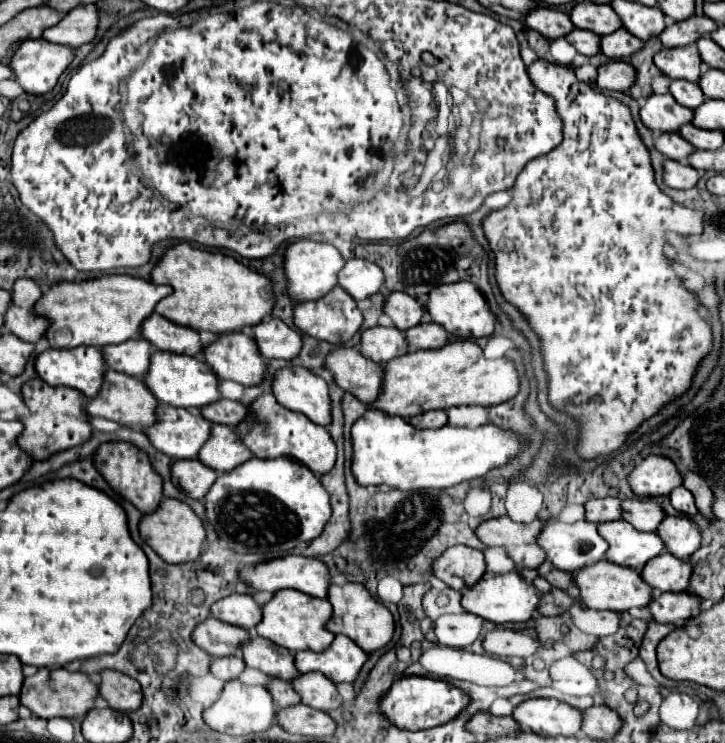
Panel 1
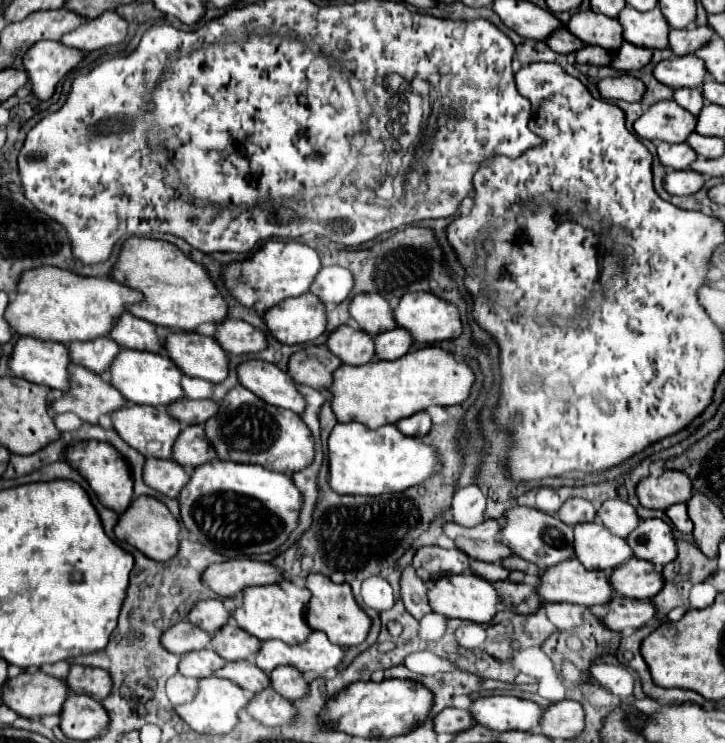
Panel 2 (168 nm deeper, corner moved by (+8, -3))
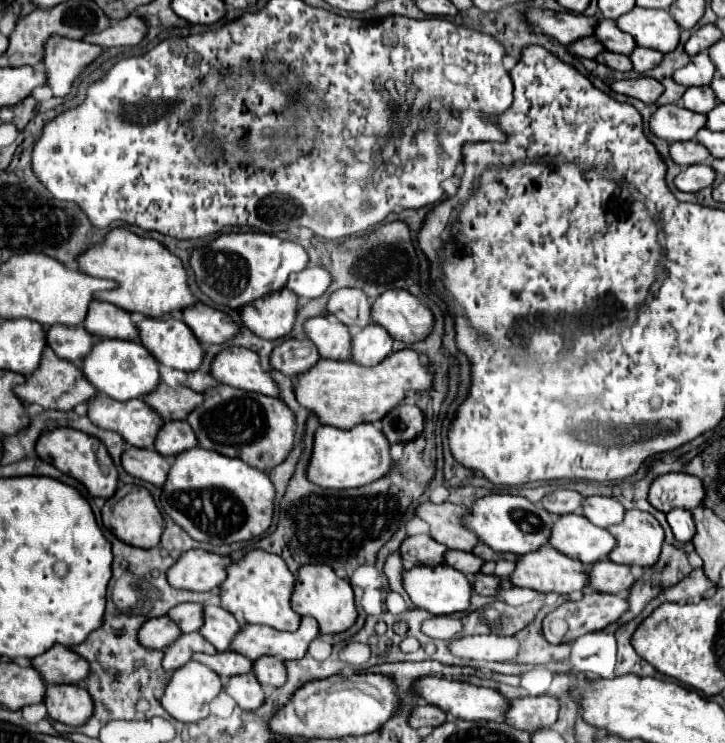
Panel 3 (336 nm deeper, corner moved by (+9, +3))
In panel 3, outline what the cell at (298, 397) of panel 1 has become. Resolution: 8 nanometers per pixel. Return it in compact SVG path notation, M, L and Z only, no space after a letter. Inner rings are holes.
M225 348L217 354L211 366L211 374L227 386L241 388L247 392L259 392L265 396L279 398L279 386L269 372L263 372L259 356L247 348Z

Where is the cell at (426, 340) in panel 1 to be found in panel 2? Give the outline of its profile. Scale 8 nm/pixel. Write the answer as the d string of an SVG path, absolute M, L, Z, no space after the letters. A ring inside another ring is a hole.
M392 328L374 338L374 348L376 348L378 360L396 360L396 358L404 356L410 350L410 346L412 346L412 340L400 328Z

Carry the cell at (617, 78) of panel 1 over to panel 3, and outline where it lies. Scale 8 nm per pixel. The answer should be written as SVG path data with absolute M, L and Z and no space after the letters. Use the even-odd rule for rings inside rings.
M641 76L637 80L617 80L611 84L611 90L631 96L631 98L637 98L645 104L653 104L659 98L659 94L663 92L663 86L655 78Z

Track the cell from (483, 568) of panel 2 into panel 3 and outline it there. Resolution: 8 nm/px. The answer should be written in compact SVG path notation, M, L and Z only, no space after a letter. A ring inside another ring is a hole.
M447 550L445 562L447 562L449 566L453 566L455 570L465 572L467 576L481 572L481 566L485 564L479 556L471 554L471 552L459 552L459 550Z

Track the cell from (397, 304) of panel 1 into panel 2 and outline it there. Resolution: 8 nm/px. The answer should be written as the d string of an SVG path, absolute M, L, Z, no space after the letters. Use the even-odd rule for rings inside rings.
M356 294L348 304L348 312L370 336L382 334L384 330L396 326L392 322L392 308L380 294Z

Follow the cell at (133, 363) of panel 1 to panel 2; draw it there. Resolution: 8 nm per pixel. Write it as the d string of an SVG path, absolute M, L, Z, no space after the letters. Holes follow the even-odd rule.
M102 336L92 342L72 342L68 346L68 356L72 364L84 366L96 374L108 372L108 366L112 364L112 358L120 352L120 346L112 342L112 338Z

